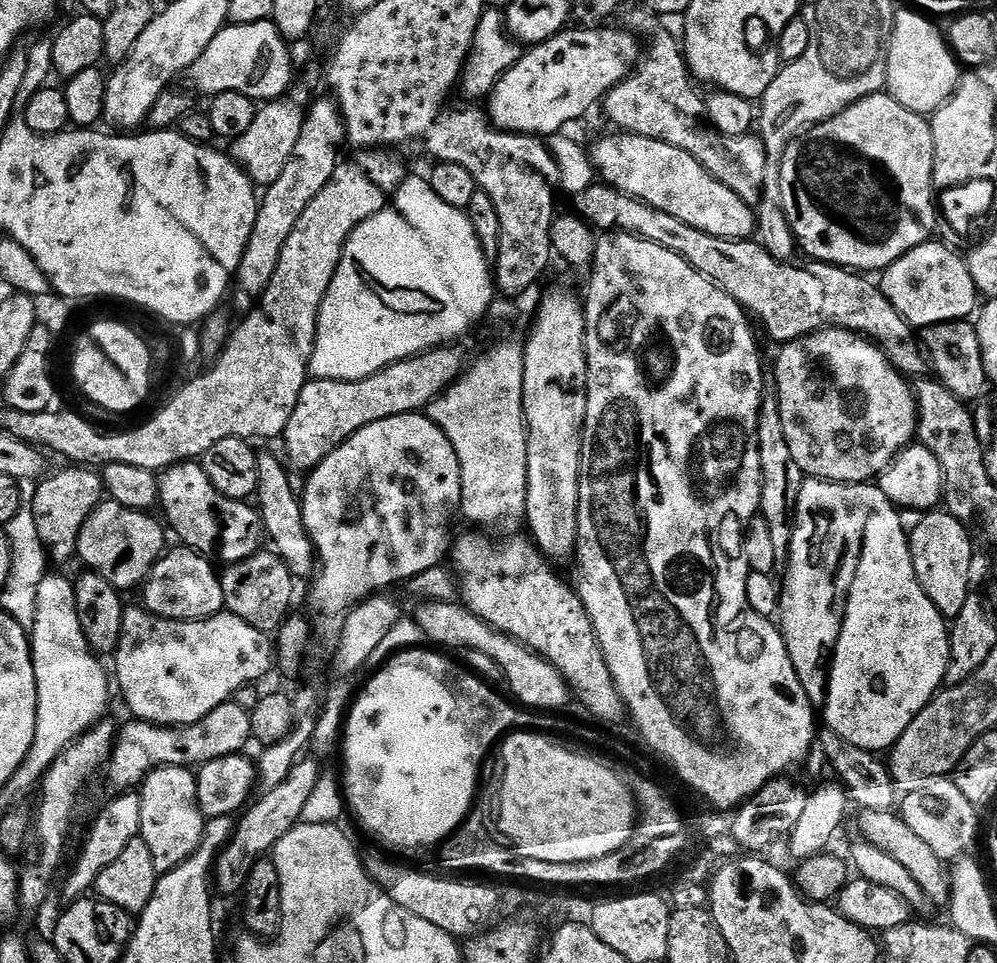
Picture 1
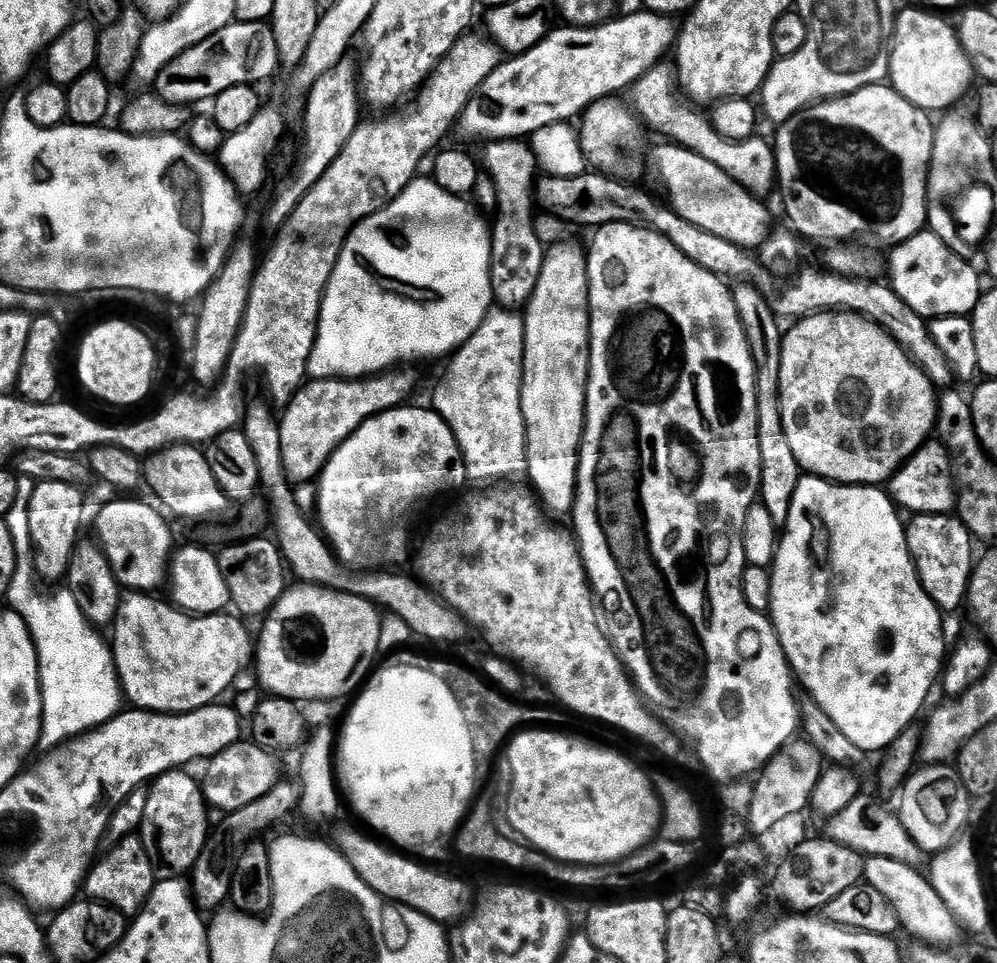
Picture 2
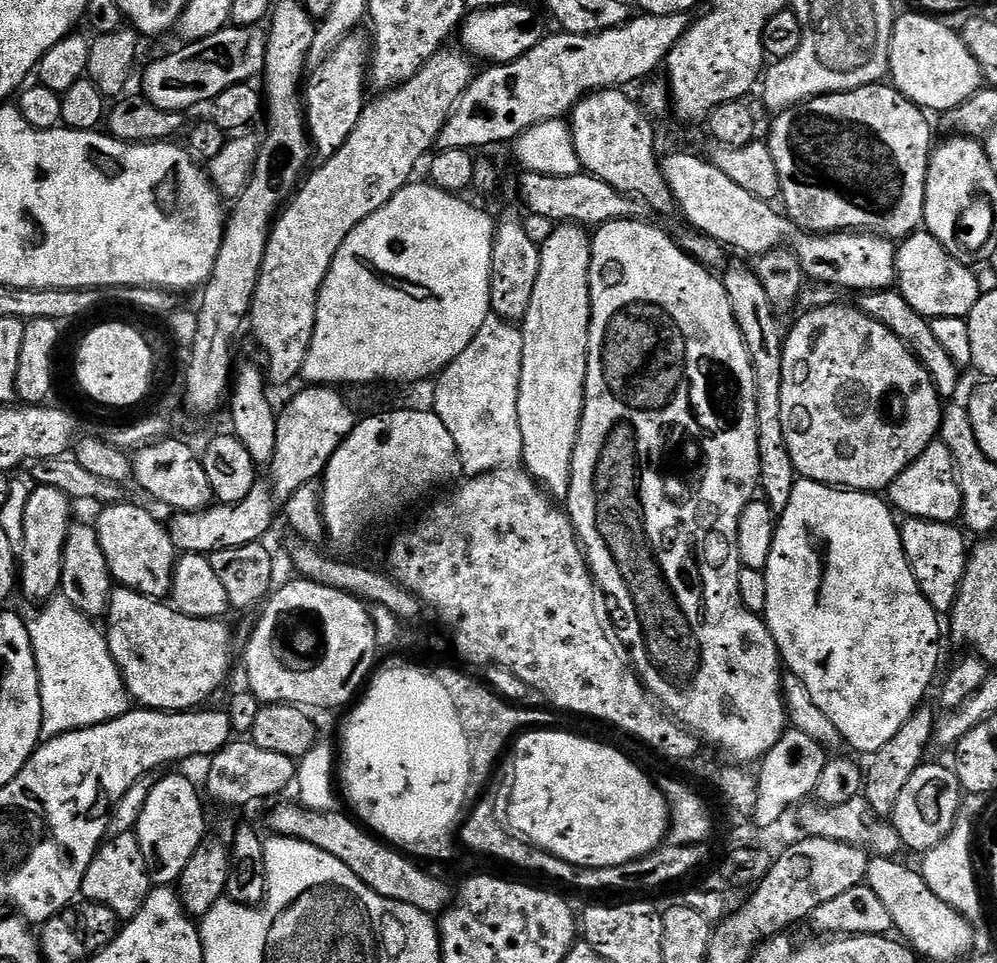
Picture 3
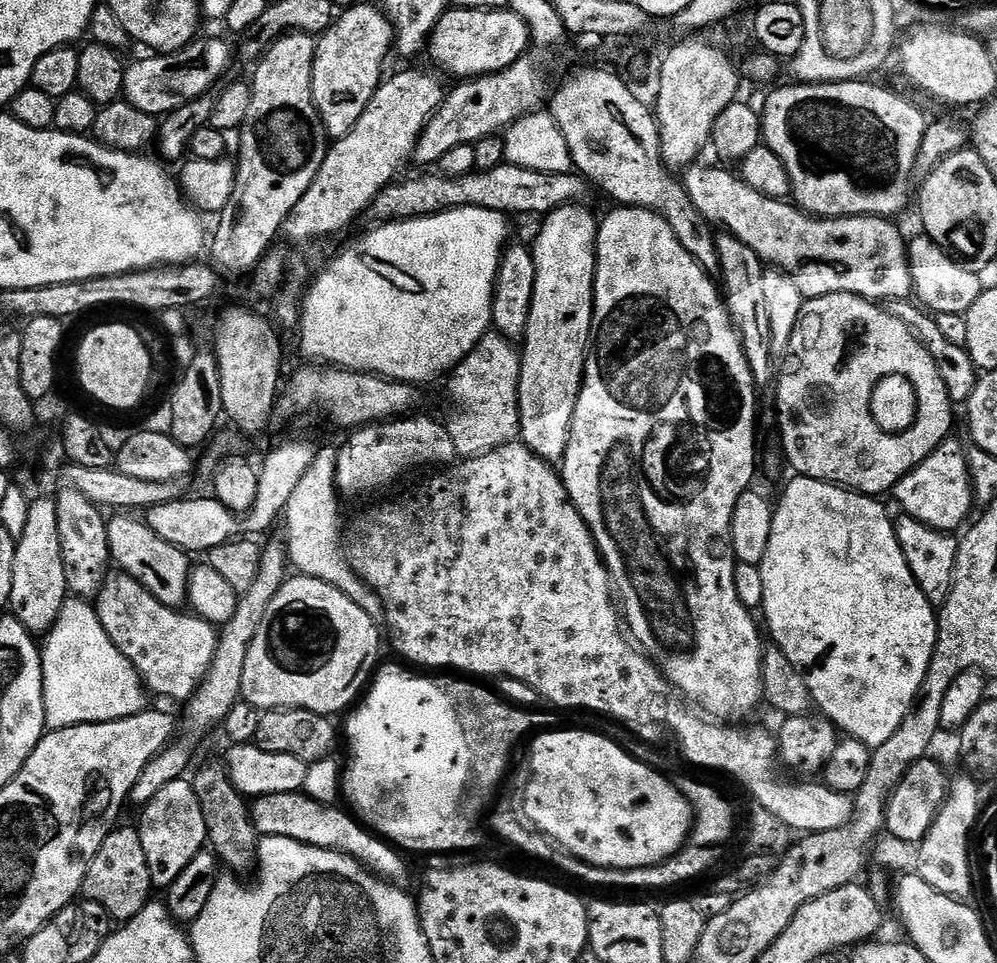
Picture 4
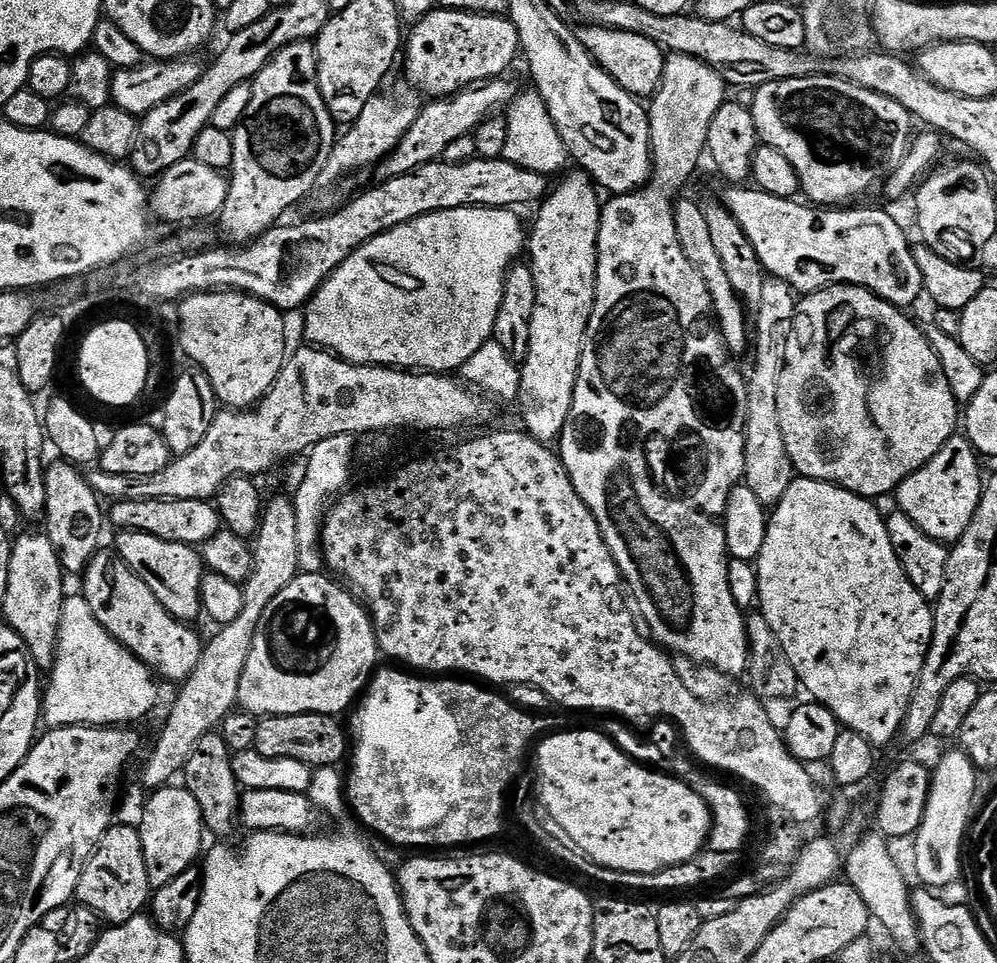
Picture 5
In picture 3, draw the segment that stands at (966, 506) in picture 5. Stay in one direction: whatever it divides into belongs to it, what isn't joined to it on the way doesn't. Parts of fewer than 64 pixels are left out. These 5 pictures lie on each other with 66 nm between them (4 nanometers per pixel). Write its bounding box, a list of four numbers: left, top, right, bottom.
[886,442,962,524]

